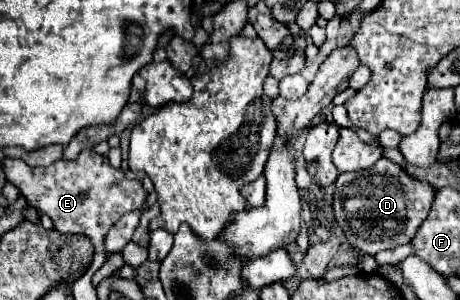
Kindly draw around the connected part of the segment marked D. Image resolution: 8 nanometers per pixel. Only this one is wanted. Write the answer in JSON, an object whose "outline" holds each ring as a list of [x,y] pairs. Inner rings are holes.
{"outline":[[[381,158],[369,170],[339,174],[335,182],[333,210],[335,210],[335,220],[345,230],[349,244],[359,246],[359,250],[363,250],[365,254],[375,256],[381,250],[397,248],[413,240],[413,234],[417,232],[419,224],[429,214],[433,196],[435,192],[427,182],[409,178],[397,164],[393,164],[387,158]],[[375,176],[379,176],[379,182],[375,182],[377,180]],[[371,224],[375,224],[375,228],[381,230],[381,234],[357,234],[353,230],[353,226],[357,228],[365,226],[367,230],[371,230],[373,228]]]}

